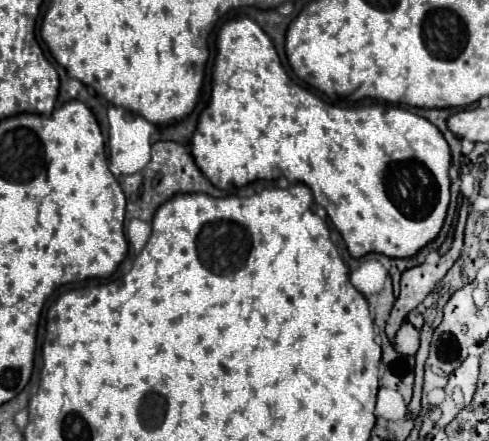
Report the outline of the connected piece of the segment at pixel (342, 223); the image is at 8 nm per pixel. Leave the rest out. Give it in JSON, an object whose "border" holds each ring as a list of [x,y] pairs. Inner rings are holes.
{"border":[[[245,16],[225,22],[217,34],[213,92],[207,108],[201,112],[191,146],[195,164],[219,190],[235,190],[259,178],[273,180],[279,176],[291,184],[303,182],[309,186],[315,202],[327,210],[331,222],[341,232],[353,258],[363,258],[371,252],[389,258],[411,258],[431,244],[445,224],[451,188],[451,150],[439,128],[397,106],[339,108],[325,104],[287,76],[269,36],[257,22]]]}

